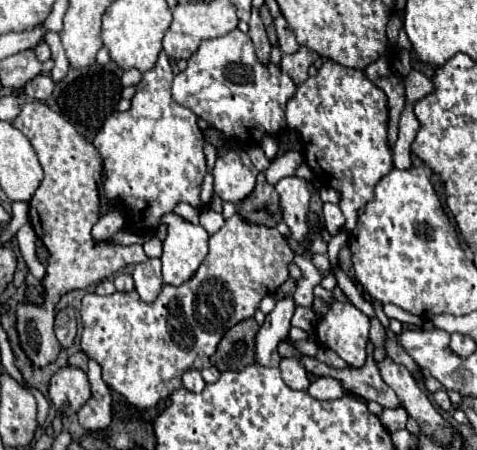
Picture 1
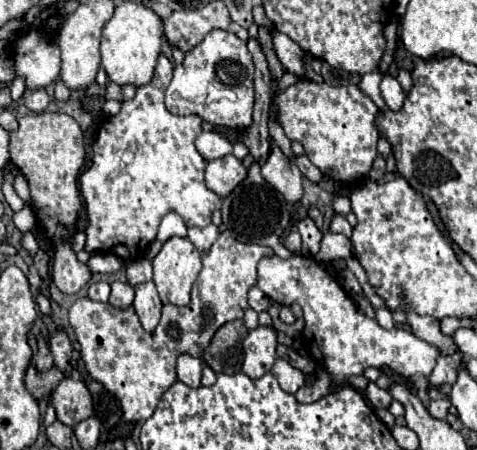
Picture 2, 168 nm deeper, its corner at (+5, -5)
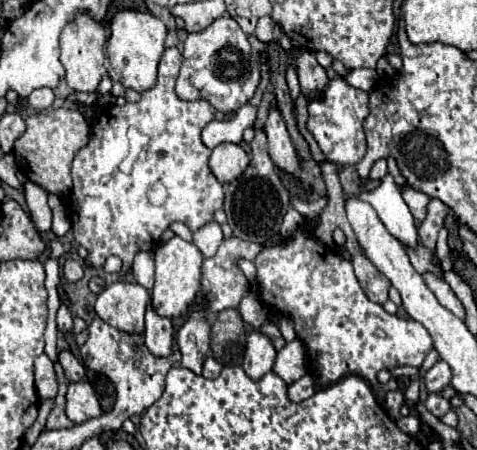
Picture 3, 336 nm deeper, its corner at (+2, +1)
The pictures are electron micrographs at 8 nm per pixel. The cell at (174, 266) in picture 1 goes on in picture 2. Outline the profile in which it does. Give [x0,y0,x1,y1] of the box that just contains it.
[151,238,201,306]

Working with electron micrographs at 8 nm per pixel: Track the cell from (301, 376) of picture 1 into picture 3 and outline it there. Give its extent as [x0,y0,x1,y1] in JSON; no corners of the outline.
[272,340,308,384]

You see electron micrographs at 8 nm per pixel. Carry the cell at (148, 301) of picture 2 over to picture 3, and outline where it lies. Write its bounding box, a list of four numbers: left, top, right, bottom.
[144,308,174,358]

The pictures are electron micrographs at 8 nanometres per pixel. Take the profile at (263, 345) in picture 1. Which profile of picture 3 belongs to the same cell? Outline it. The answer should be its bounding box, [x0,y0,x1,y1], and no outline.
[242,330,276,380]

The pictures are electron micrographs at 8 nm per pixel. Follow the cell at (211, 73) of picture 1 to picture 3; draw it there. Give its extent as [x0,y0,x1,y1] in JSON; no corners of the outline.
[176,16,260,112]

